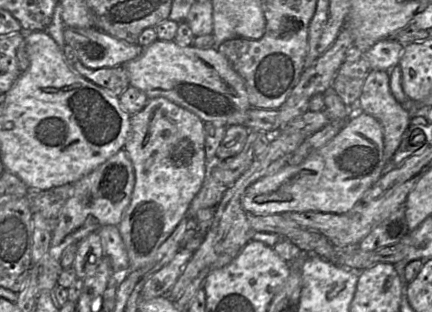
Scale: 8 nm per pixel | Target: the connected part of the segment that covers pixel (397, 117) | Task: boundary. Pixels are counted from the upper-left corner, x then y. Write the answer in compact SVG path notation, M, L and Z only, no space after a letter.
M370 70L357 106L382 126L384 153L389 167L412 116L392 95L387 71Z

